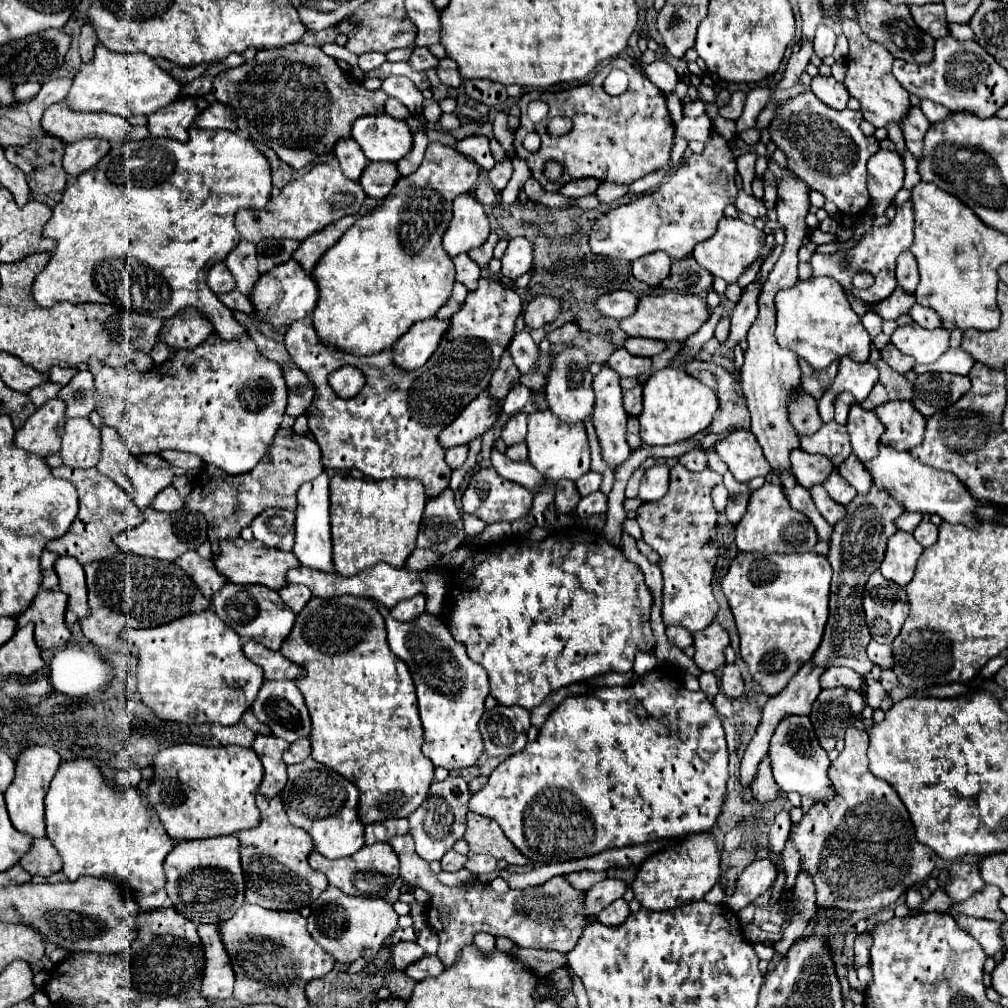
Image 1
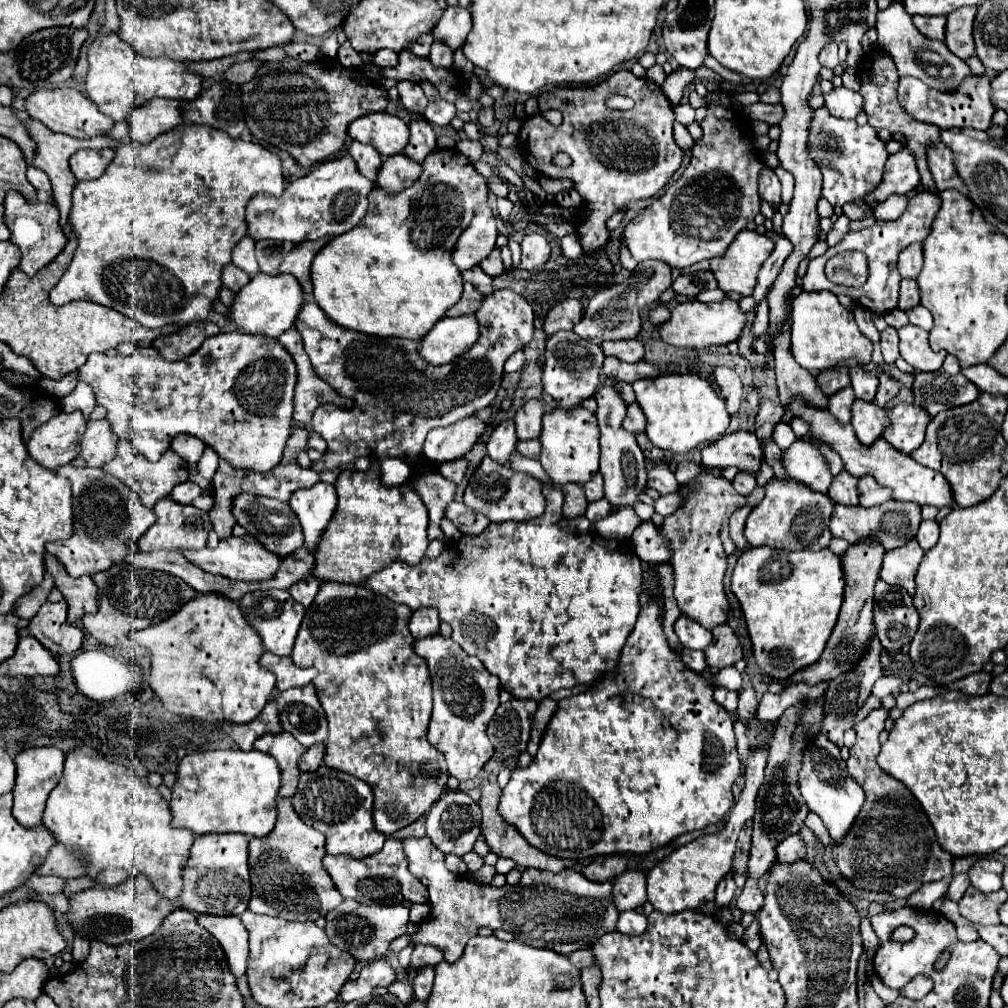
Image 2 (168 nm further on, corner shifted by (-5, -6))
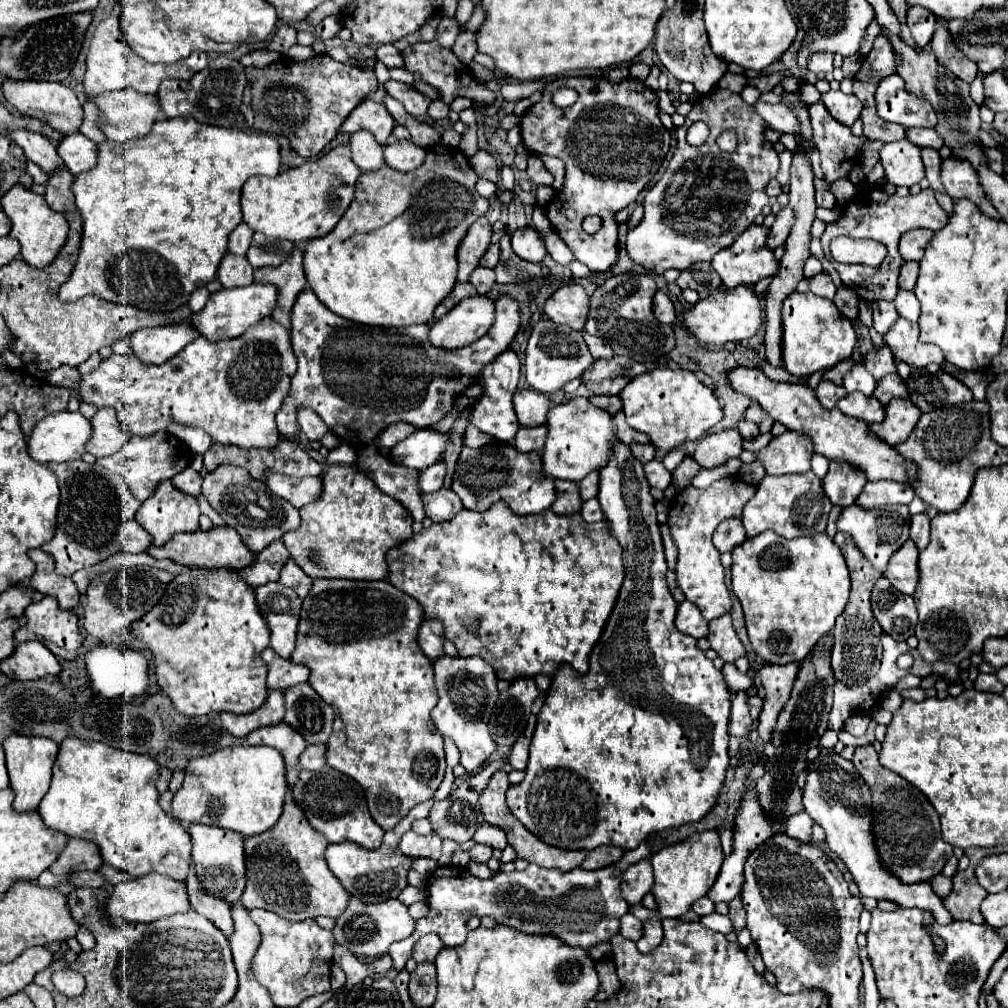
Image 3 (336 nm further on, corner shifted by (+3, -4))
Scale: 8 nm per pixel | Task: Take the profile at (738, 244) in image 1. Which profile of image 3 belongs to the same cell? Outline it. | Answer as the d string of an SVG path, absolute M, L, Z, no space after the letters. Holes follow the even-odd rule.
M750 225L734 243L732 247L722 249L712 259L712 269L722 277L724 287L734 289L738 285L756 285L760 279L774 277L778 273L778 261L774 257L772 249L766 249L766 237L770 229L766 225Z

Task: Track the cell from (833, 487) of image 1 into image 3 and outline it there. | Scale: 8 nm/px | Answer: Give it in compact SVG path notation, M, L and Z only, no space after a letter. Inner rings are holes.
M830 461L830 471L822 479L824 493L834 505L854 505L858 493L866 485L866 475L854 465L846 465L846 461Z

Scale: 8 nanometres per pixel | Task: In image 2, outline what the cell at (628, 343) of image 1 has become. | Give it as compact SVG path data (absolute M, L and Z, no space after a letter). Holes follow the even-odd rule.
M622 339L622 341L604 341L602 345L604 355L614 355L622 361L636 363L644 359L644 345L640 339Z

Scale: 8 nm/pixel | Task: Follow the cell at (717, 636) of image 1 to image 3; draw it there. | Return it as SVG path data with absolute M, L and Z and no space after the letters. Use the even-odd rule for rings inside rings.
M730 613L710 621L710 633L708 633L710 647L724 659L724 661L736 661L746 655L742 641L738 639Z

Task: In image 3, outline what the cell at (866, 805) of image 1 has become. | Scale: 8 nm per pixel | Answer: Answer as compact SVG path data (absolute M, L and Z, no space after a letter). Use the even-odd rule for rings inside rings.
M872 745L856 747L852 763L856 765L858 773L864 777L864 781L872 791L876 843L894 845L892 851L886 851L884 847L880 847L884 865L888 865L888 869L906 883L928 881L934 875L938 875L944 863L952 857L952 845L942 841L940 819L932 803L914 785L904 781L904 777L882 767L878 761L878 753L874 751Z

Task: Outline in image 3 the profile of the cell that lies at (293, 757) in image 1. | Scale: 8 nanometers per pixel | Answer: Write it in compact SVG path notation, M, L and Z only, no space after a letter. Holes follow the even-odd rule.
M324 743L308 745L306 751L300 755L300 763L302 763L302 769L320 771L326 765L326 745Z

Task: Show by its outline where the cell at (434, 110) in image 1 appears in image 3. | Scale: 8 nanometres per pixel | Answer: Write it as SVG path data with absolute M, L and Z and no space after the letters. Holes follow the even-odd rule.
M434 101L432 105L430 105L430 109L428 109L428 117L432 117L432 119L446 119L448 117L448 113L450 113L450 105L446 103L446 101Z

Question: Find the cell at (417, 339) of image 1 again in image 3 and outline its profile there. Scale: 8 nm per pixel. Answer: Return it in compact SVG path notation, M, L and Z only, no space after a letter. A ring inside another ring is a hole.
M474 295L460 301L450 313L438 319L430 329L434 347L458 349L486 335L494 323L494 301L488 295Z

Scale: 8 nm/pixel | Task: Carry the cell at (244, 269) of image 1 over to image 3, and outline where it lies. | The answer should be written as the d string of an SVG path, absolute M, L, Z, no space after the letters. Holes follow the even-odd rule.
M240 223L240 225L230 233L228 251L230 251L230 253L236 253L236 255L244 255L244 253L248 251L248 247L250 247L252 235L254 235L254 231L252 231L246 223Z

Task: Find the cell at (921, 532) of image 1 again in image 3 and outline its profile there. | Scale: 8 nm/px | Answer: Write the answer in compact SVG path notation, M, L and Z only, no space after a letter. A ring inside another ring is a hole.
M912 515L910 521L910 539L916 543L916 547L922 551L930 541L930 519L928 515Z

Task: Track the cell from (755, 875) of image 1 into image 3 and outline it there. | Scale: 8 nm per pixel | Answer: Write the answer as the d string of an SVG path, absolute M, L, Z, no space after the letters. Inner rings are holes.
M802 811L802 813L794 815L794 817L790 817L786 833L790 837L794 837L794 839L800 839L800 841L808 843L812 839L812 825L814 825L812 817L806 811Z

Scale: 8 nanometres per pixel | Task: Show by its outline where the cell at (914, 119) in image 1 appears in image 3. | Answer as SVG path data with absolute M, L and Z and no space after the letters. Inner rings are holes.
M952 157L946 159L942 163L942 183L952 199L970 199L984 215L1002 221L994 205L986 201L986 193L982 193L982 185L978 185L978 175L968 161L956 161Z

